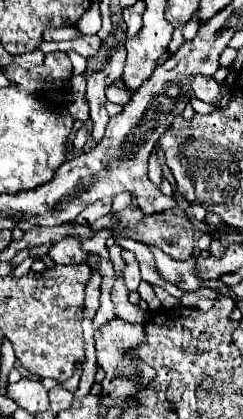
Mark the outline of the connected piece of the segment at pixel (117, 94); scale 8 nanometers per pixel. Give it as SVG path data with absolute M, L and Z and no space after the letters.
M113 81L113 85L107 87L105 97L107 97L109 101L115 101L115 103L119 103L119 105L125 105L125 103L131 99L131 93L127 93L127 89L125 89L123 85L117 87L117 81Z

